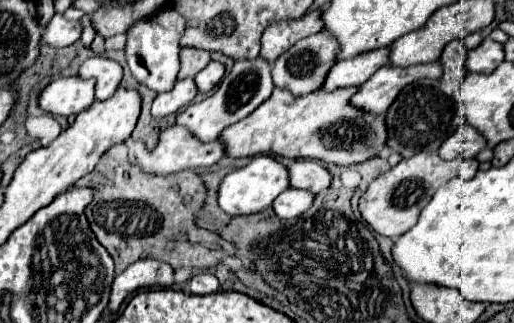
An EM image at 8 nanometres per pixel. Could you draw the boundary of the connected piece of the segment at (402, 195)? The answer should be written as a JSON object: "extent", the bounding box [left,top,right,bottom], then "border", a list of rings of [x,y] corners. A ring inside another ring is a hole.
{"extent":[359,150,479,240],"border":[[[421,150],[411,158],[403,158],[397,166],[393,166],[389,172],[381,174],[369,184],[367,192],[359,198],[361,216],[375,232],[397,240],[401,234],[405,234],[409,228],[415,226],[421,210],[431,202],[433,194],[441,186],[445,186],[445,182],[449,182],[455,176],[463,180],[471,180],[477,168],[479,162],[475,158],[443,160],[439,158],[437,150]]]}

